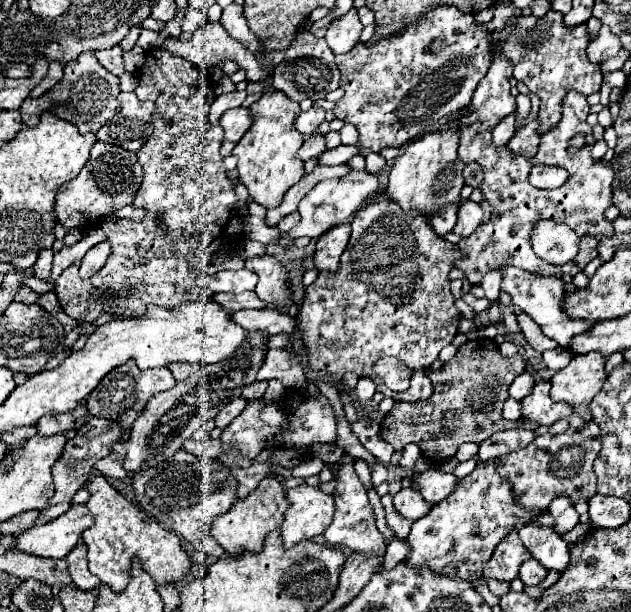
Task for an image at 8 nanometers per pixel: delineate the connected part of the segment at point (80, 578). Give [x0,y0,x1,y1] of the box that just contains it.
[66,540,100,590]

